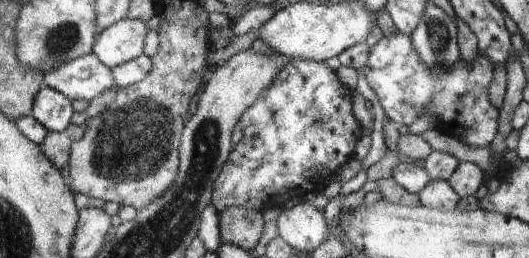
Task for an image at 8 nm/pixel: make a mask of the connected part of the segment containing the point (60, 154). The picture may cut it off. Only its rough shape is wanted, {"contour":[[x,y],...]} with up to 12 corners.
{"contour":[[71,124],[64,132],[48,132],[41,144],[46,158],[68,166],[73,142],[83,138],[85,126]]}

